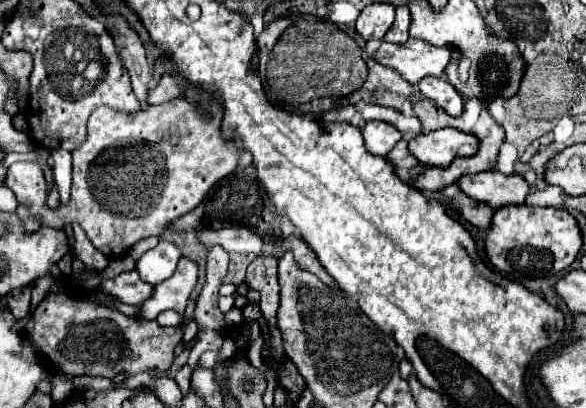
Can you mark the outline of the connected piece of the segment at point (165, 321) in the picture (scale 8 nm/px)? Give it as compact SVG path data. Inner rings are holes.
M163 311L163 313L159 313L159 317L157 317L157 323L159 323L159 325L179 327L181 321L183 321L183 317L181 317L177 311Z

